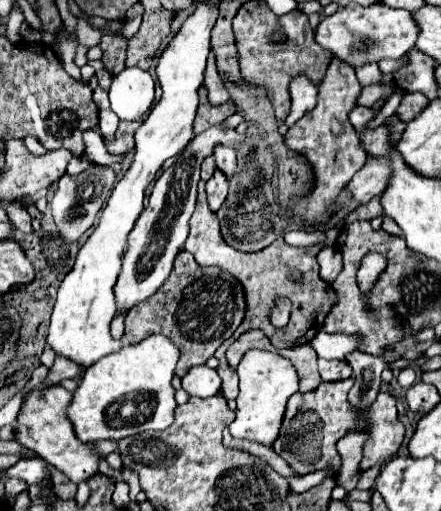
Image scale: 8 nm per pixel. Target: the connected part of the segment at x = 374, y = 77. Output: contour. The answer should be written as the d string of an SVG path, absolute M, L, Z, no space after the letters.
M376 63L362 65L360 69L356 69L356 73L358 73L358 81L360 81L362 87L366 87L366 85L374 85L374 83L380 83L380 79L382 79L382 71L378 69Z

